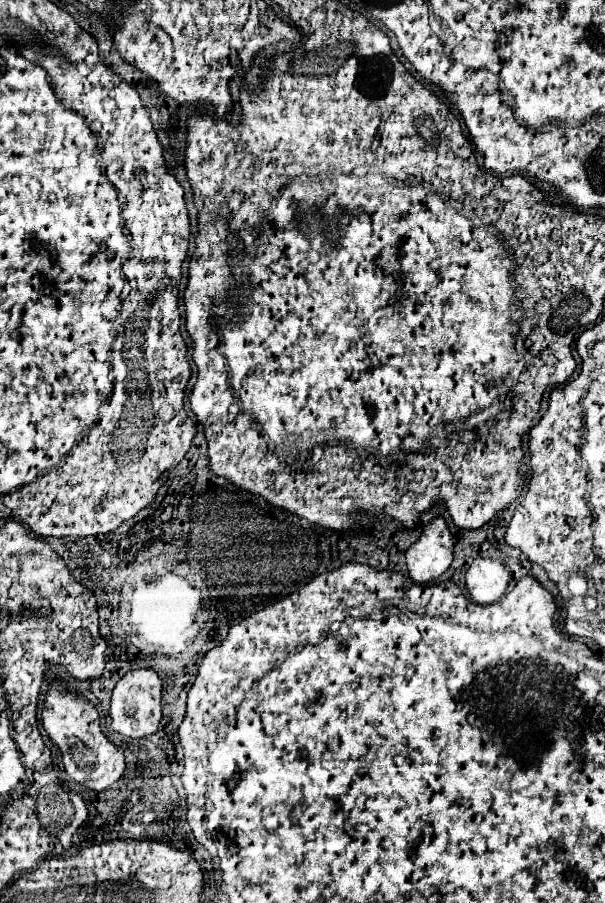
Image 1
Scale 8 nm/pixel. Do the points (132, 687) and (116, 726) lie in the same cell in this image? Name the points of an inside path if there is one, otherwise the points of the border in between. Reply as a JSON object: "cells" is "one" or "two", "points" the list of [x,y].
{"cells":"one","points":[[118,703]]}

